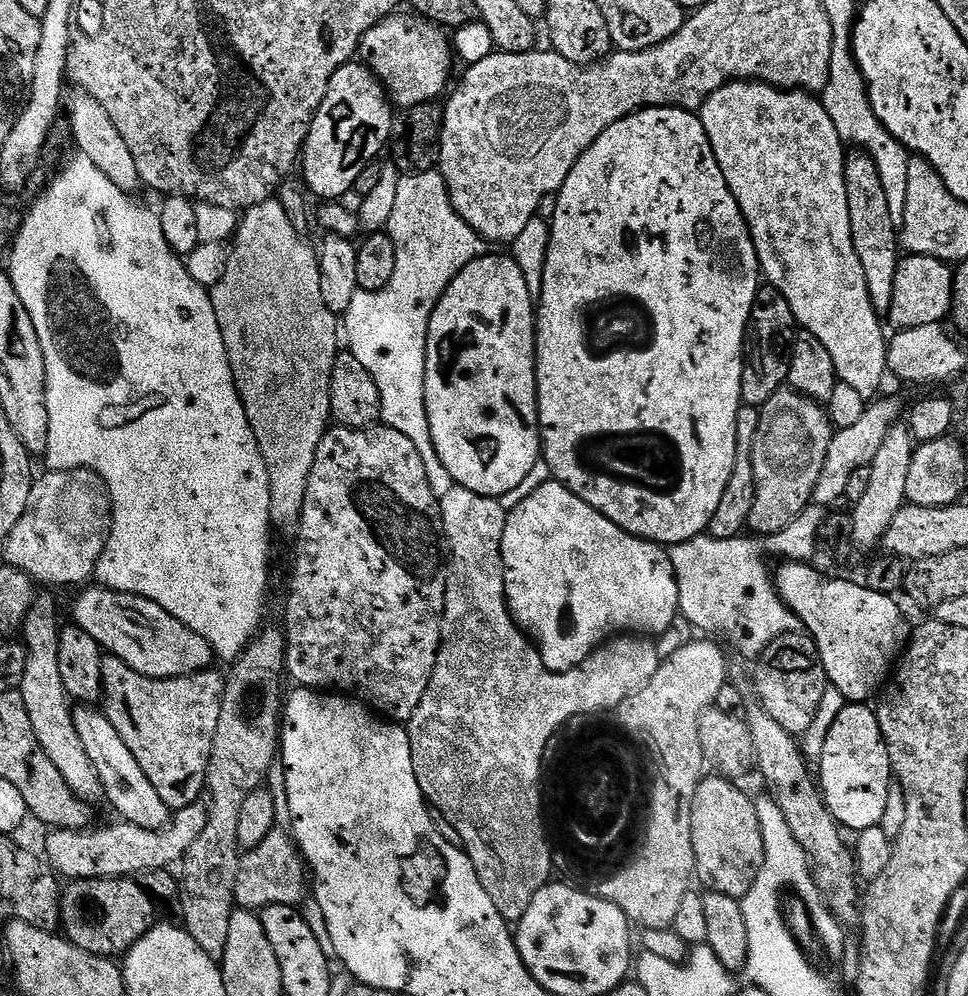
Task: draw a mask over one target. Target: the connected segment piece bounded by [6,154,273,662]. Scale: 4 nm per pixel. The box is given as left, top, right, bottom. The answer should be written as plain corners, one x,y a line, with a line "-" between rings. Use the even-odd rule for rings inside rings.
79,154
73,157
53,178
52,185
37,198
28,217
25,220
23,217
10,248
12,261
6,265
14,290
18,298
22,298
22,306
26,306
30,322
34,322
34,330
38,330
38,342
46,362
46,410
50,414
47,467
54,472
89,468
108,485
112,499
112,529
108,532
108,541
96,567
95,579
110,590
129,592
150,598
150,602
158,602
162,610
174,614
174,618
190,626
194,634
200,634
219,659
221,656
225,662
231,662
244,653
262,628
260,619
264,616
264,595
268,592
268,532
273,531
266,462
258,450
240,395
236,393
234,374
230,370
226,342
218,326
218,314
214,314
211,291
190,278
187,263
166,242
162,222
153,209
151,212
143,208
138,201
132,200
136,198
114,186
114,182
110,182
110,178
106,178
90,158

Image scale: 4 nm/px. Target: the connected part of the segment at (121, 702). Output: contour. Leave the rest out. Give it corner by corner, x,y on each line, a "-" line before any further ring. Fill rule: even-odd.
105,655
102,662
102,711
113,724
114,730
118,730
122,742
130,746
130,754
138,758
138,766
146,770
146,778
150,778
150,782
158,790
162,802
170,806
195,804
205,795
208,763
214,746
214,734
218,734
218,718
222,714
226,679
223,671
216,671
195,672
189,676
155,680
138,674
138,670
130,670
130,666
126,666
126,662
122,662
116,656

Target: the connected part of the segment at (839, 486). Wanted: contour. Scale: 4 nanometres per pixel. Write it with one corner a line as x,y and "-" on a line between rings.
876,398
867,405
861,420
855,426
846,426
833,435
830,442
830,454
826,454
826,466
822,466
822,478
818,478
818,486
812,495
813,501
820,506
829,506
835,500
844,500
846,485
850,482
850,474
854,470
862,470
874,462
882,442
886,442
886,434
897,423
900,416
900,404
896,400
880,400

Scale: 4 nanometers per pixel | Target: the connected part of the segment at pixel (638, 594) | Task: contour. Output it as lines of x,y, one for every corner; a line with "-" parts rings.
557,480
538,486
530,498
508,512
500,553
512,619
535,644
551,672
576,668
601,644
621,634
657,638
680,616
678,582
668,552
651,540
631,536

